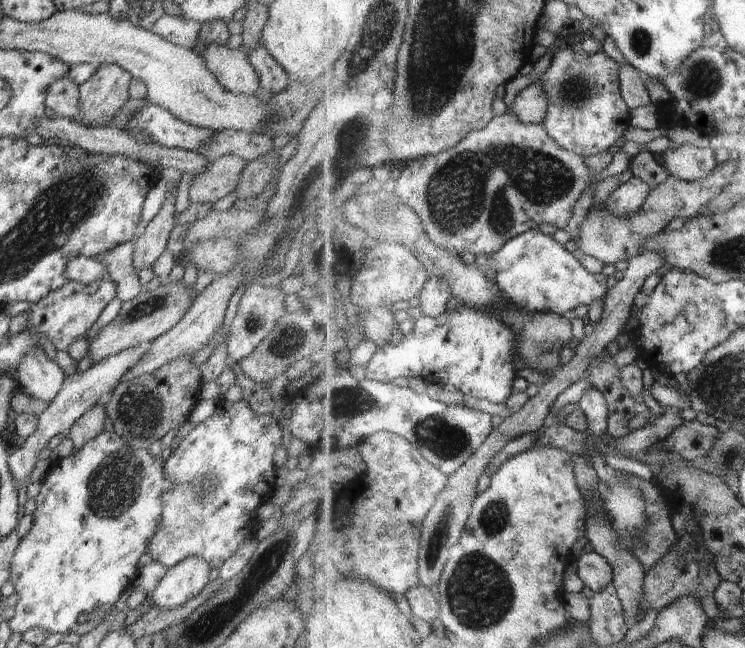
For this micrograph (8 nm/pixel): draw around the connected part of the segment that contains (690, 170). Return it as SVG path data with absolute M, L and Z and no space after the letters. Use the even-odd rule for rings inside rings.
M672 144L662 155L667 170L682 181L710 177L719 166L714 150L694 144Z

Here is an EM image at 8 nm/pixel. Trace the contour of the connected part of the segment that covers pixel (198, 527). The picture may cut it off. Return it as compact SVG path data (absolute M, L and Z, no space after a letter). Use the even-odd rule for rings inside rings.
M218 399L216 412L182 439L180 446L163 463L165 480L171 483L172 488L161 495L160 523L147 549L152 561L170 569L182 560L199 557L211 570L221 568L259 530L256 511L268 503L275 492L273 456L282 442L283 434L275 414L257 414L243 400L230 402ZM205 481L212 487L205 487Z

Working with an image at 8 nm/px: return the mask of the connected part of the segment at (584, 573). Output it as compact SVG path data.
M586 552L577 562L580 579L595 594L603 592L615 583L615 568L601 553Z

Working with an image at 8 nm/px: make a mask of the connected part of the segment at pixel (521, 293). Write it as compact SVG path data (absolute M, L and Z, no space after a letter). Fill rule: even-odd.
M539 229L510 240L495 254L475 254L475 257L475 264L482 270L496 271L497 284L505 293L505 299L530 311L572 315L580 306L589 307L598 298L605 300L614 281L606 274L588 272L580 264L577 253L572 254L560 242Z

